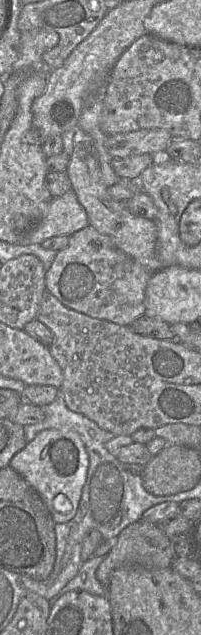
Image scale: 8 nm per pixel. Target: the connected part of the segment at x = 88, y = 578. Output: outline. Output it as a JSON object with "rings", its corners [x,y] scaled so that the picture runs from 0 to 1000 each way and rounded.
{"rings":[[[527,874],[458,876],[418,883],[383,906],[249,943],[249,953],[259,954],[323,934],[368,929],[413,929],[463,937],[537,940],[537,924],[502,920],[478,909],[478,901],[522,879]]]}

